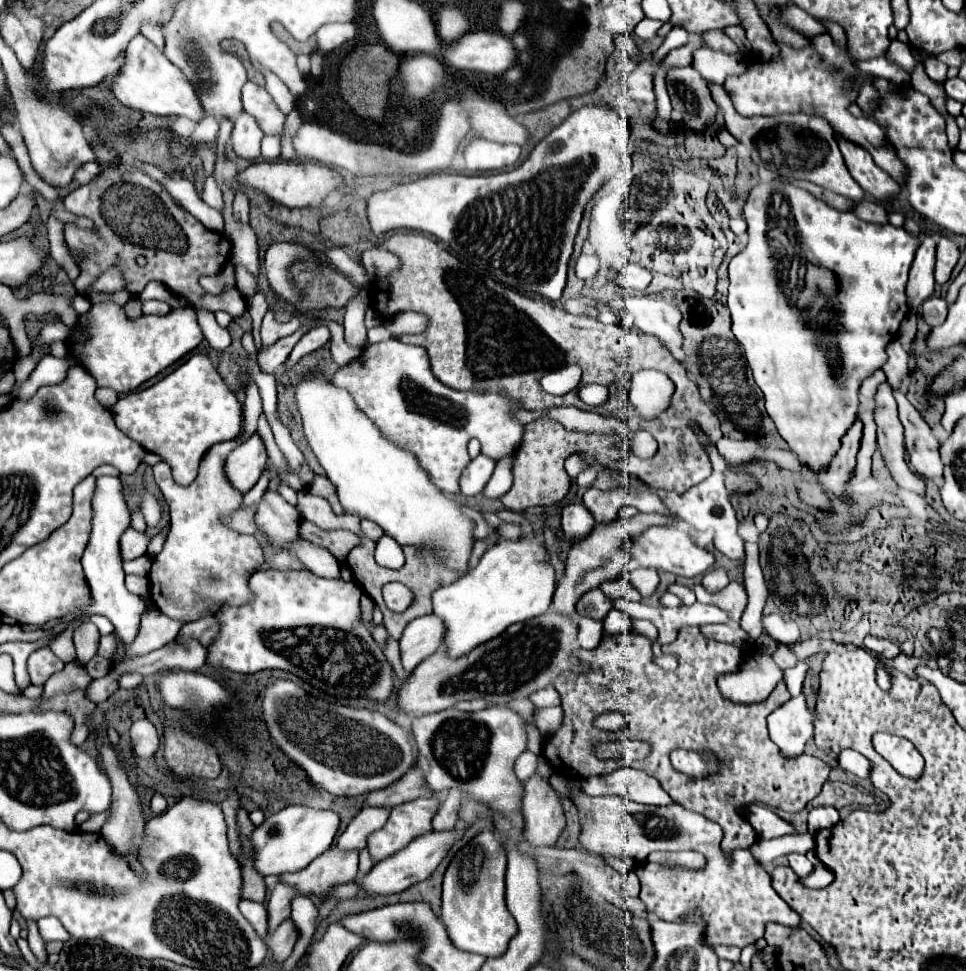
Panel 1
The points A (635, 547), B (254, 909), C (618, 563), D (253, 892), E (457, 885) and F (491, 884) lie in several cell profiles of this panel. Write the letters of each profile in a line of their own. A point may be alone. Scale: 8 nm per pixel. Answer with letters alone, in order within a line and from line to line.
A
B
C
D
E F

